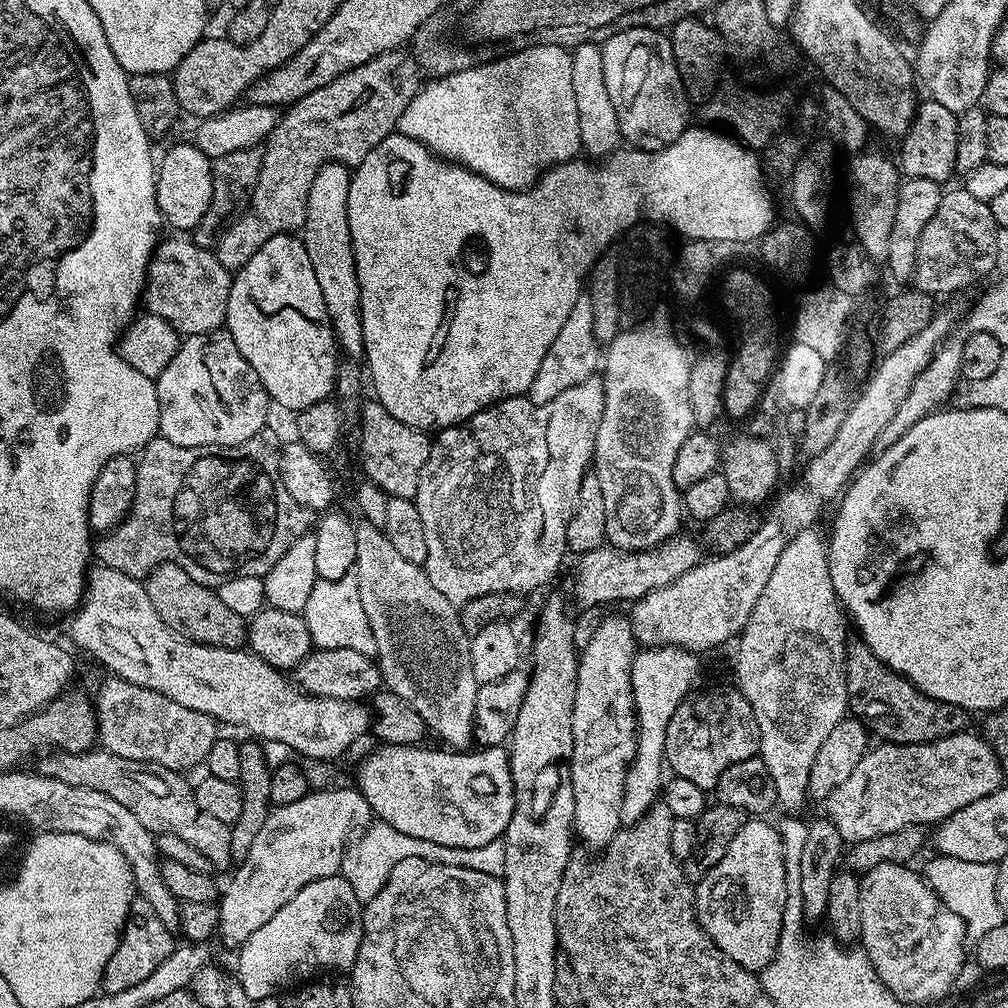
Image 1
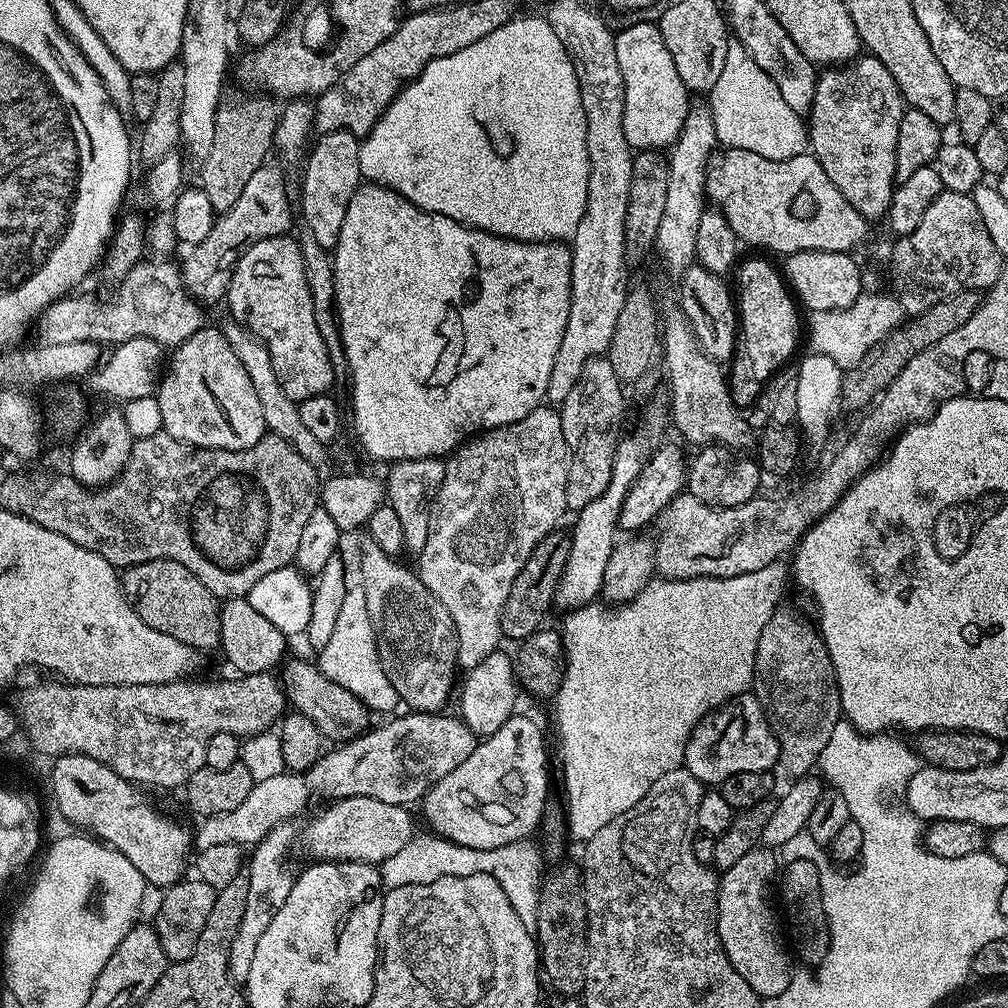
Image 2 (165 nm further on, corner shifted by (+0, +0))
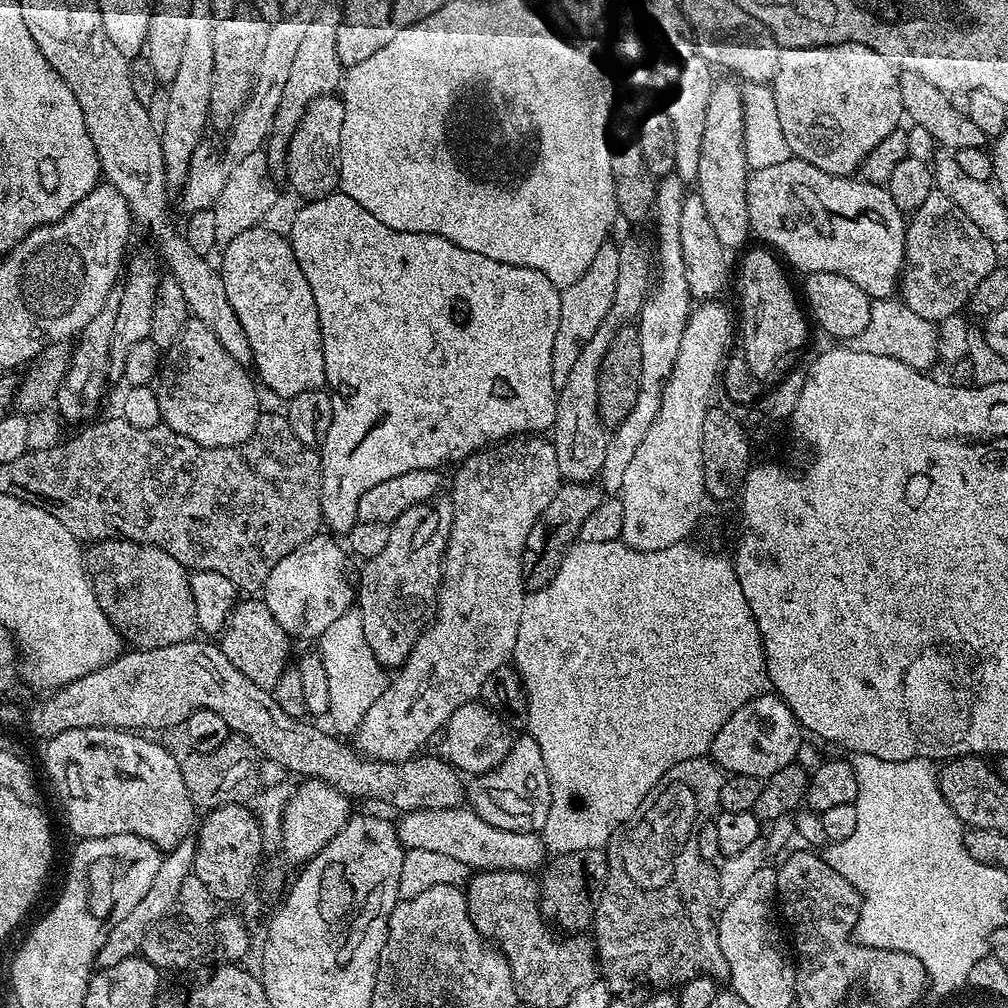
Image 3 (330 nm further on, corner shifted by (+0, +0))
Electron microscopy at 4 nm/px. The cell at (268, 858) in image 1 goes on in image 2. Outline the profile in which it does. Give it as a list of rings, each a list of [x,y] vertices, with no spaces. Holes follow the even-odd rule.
[[[354,795],[334,800],[327,806],[329,807],[313,820],[310,840],[304,844],[305,850],[316,862],[353,860],[379,866],[386,858],[398,854],[398,850],[402,850],[402,846],[406,846],[406,842],[410,842],[418,832],[411,814],[408,813],[411,811],[402,804]]]

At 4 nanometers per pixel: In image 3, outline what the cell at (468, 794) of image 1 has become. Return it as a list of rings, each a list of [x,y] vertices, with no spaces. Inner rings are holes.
[[[527,734],[517,735],[510,754],[497,768],[484,776],[477,776],[467,785],[466,800],[473,812],[498,830],[514,832],[540,832],[552,805],[552,783],[542,762],[538,742]]]

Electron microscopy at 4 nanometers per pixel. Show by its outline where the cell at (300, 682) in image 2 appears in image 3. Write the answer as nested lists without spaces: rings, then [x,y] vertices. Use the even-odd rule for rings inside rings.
[[[244,598],[232,607],[232,613],[228,616],[228,621],[224,631],[218,637],[218,643],[222,654],[254,682],[254,686],[262,686],[266,689],[273,689],[278,686],[278,678],[282,678],[284,671],[290,667],[288,660],[288,643],[290,637],[288,633],[274,622],[270,610],[265,606],[263,599]]]

